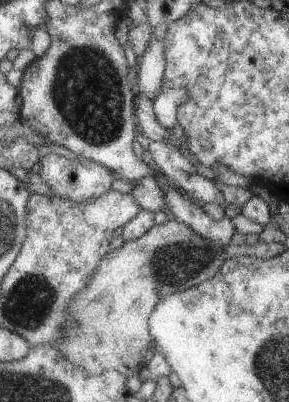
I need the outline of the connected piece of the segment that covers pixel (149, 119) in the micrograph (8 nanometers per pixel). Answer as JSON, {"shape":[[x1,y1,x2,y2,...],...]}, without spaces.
{"shape":[[139,93,135,103,135,126,149,141,172,141,177,147,184,138,179,141,168,129,158,123,152,107,153,100,144,93]]}

